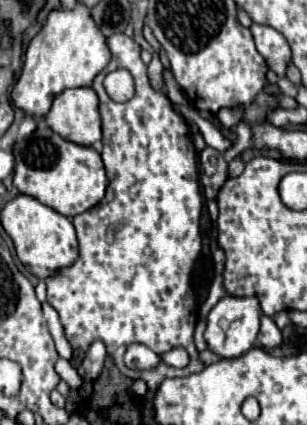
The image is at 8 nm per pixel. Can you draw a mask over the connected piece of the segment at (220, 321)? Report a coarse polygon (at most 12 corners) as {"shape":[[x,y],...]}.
{"shape":[[225,295],[207,315],[209,351],[233,359],[259,333],[259,301]]}

